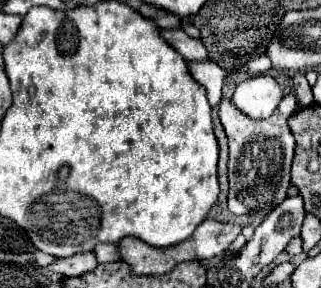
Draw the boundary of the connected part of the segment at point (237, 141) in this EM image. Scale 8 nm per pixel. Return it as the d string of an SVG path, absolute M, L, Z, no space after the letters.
M286 93L286 97L276 107L272 117L262 121L252 121L240 113L232 101L220 101L220 121L228 137L230 163L228 163L228 209L234 215L254 215L266 217L276 205L286 199L286 189L290 187L290 163L294 157L294 137L288 129L288 117L296 111L296 97Z

